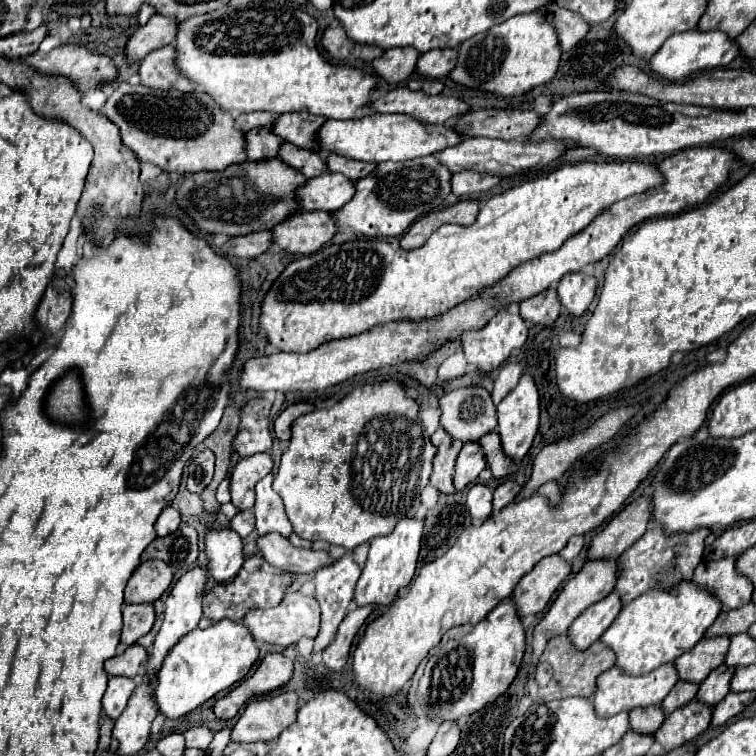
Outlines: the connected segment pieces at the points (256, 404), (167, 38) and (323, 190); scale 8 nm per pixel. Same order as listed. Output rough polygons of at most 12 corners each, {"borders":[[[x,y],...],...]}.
{"borders":[[[271,401],[241,407],[233,451],[243,459],[271,449]],[[153,15],[125,43],[129,65],[175,41],[177,21]],[[339,173],[311,177],[297,189],[307,211],[335,211],[353,197]]]}

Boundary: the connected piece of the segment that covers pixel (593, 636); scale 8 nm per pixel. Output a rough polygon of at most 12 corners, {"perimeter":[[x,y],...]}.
{"perimeter":[[615,591],[585,609],[567,631],[585,651],[613,623],[621,603]]}

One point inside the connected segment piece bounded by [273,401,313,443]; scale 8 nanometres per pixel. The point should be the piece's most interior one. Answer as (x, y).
(282, 426)

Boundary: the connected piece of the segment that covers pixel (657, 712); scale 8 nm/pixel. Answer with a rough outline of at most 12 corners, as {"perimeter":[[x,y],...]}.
{"perimeter":[[655,705],[633,709],[629,727],[635,733],[655,733],[665,713]]}

